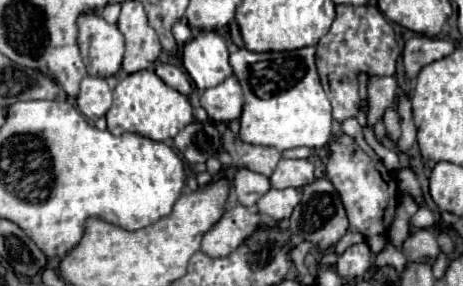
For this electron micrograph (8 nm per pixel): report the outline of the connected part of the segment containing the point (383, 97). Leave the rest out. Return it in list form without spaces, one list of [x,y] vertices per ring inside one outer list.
[[[375,76],[369,80],[369,84],[367,84],[367,102],[369,102],[367,126],[369,128],[373,128],[375,122],[379,122],[383,118],[385,110],[395,104],[395,92],[397,92],[395,78]]]

